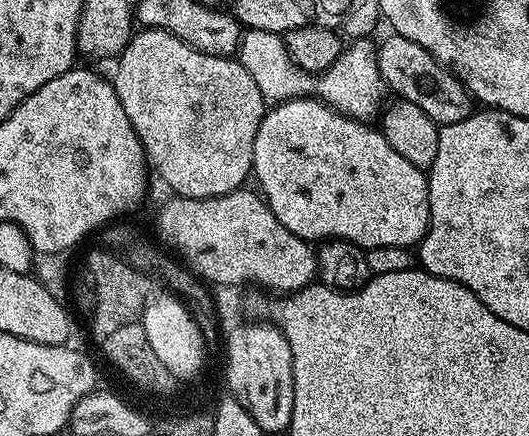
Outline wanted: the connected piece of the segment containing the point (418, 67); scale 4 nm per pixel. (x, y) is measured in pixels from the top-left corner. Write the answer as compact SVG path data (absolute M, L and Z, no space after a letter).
M388 35L384 42L379 42L376 58L385 86L391 92L393 89L396 92L393 94L399 100L414 103L414 107L422 107L422 111L426 111L426 115L430 115L437 125L458 123L474 111L474 98L467 87L446 66L438 63L438 59L434 59L426 47L418 47L418 43L405 37Z

